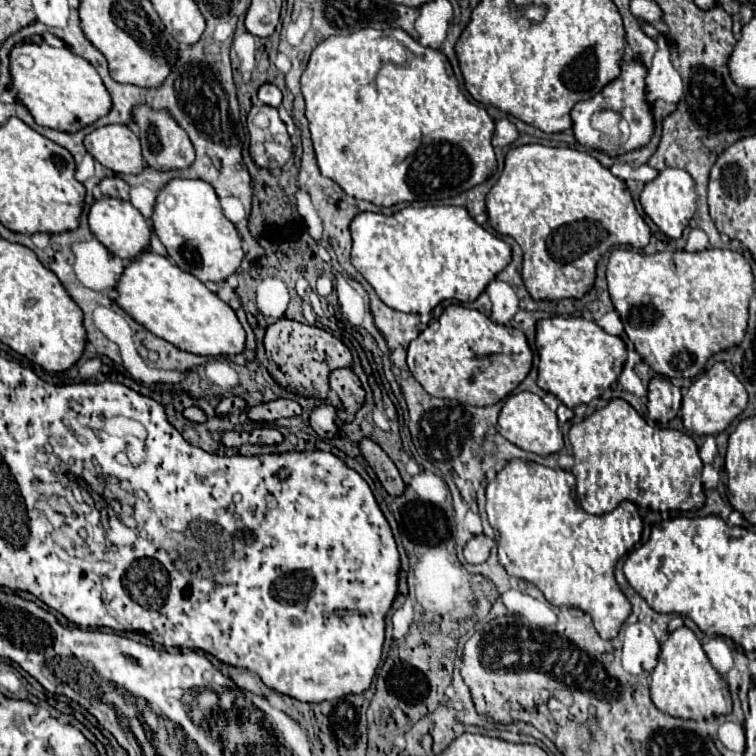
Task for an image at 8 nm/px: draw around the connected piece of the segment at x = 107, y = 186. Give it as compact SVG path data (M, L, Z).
M103 178L99 184L99 190L103 196L129 200L129 186L121 178Z

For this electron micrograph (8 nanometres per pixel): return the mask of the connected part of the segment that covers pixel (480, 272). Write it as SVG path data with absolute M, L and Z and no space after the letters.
M414 202L391 216L363 212L351 222L353 250L351 262L359 274L373 286L377 296L393 310L411 314L429 314L443 300L473 302L485 286L511 262L511 246L481 228L465 208L425 206Z

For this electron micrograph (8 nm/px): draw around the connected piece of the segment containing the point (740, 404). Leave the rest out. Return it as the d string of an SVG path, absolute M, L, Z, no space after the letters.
M715 362L689 386L687 394L683 396L681 418L685 428L693 434L699 436L719 434L745 410L745 406L747 406L747 390L743 388L743 384L723 362Z

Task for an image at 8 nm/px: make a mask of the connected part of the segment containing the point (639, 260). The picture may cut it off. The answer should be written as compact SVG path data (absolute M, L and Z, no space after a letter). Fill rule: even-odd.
M709 248L703 252L657 252L641 254L629 250L615 250L607 264L609 294L615 310L621 316L629 340L657 374L675 378L695 378L703 372L707 360L731 346L741 344L749 318L749 300L755 292L749 262L739 254L725 248Z

